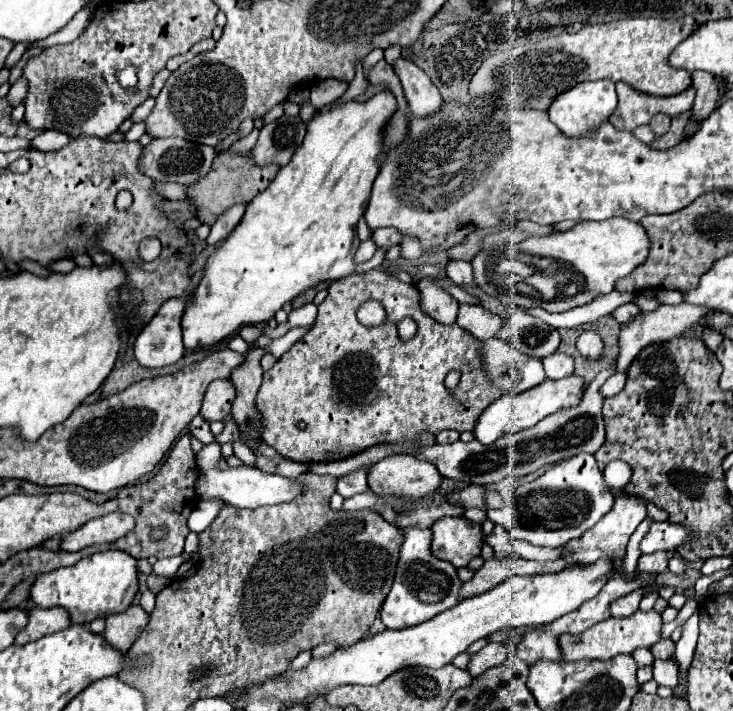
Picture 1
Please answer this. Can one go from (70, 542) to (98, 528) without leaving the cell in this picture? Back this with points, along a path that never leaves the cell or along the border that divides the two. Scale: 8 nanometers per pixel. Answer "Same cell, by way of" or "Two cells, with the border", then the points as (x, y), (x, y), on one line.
Same cell, by way of (86, 535)

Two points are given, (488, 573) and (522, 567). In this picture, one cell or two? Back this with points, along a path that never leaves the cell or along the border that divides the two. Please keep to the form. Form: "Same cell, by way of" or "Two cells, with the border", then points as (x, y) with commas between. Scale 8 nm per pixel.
Same cell, by way of (504, 566)

